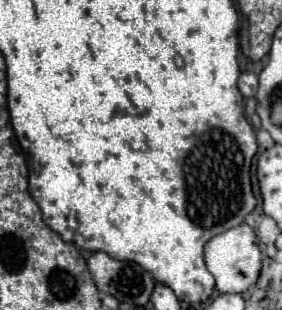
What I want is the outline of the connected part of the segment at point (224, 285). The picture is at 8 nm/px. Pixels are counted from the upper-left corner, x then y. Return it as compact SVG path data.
M243 223L221 235L215 235L205 245L205 263L207 263L207 271L215 277L215 289L219 293L247 291L257 281L261 269L261 251L257 245L255 231L247 223Z

